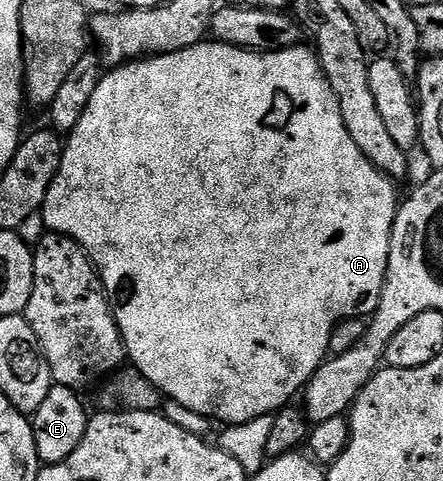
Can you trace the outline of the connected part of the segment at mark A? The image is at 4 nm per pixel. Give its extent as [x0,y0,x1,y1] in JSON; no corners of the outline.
[39,39,399,425]

